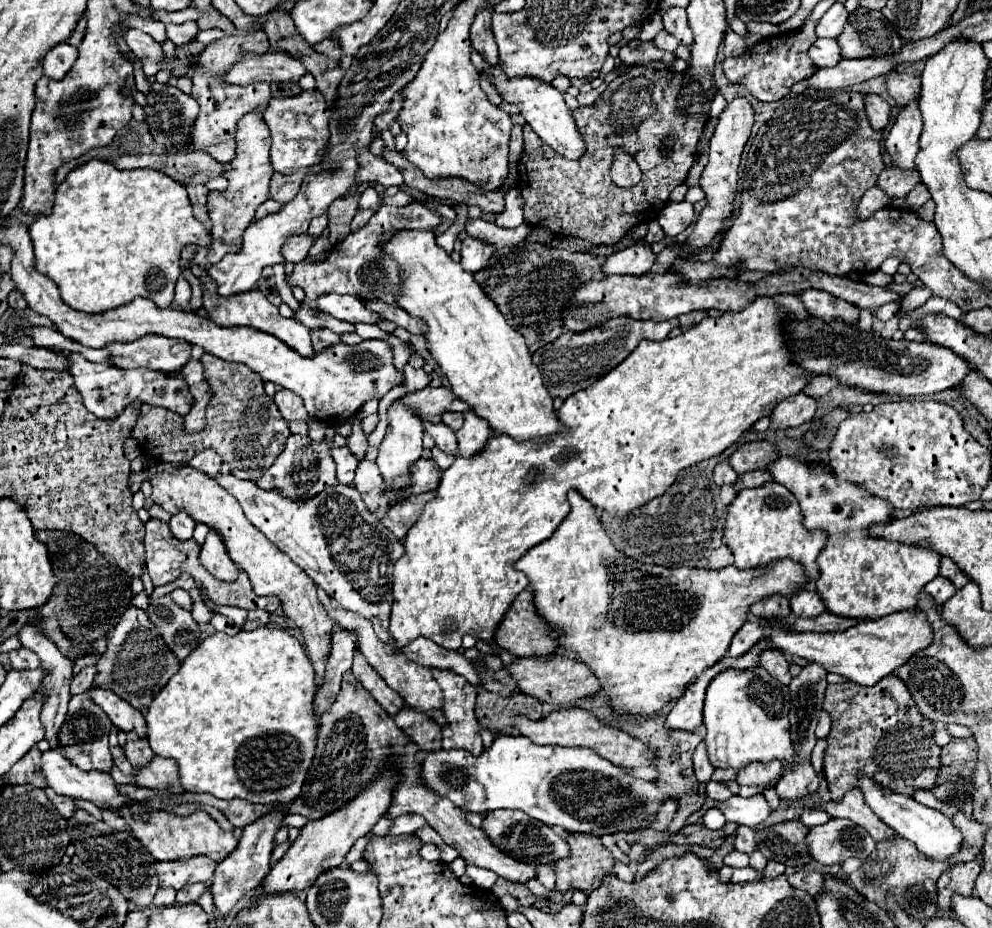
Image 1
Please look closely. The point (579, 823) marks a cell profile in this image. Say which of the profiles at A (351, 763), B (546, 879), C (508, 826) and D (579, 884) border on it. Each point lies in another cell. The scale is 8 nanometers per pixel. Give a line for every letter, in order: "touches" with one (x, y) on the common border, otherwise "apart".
A: touches (437, 792)
B: apart
C: touches (528, 816)
D: touches (583, 833)

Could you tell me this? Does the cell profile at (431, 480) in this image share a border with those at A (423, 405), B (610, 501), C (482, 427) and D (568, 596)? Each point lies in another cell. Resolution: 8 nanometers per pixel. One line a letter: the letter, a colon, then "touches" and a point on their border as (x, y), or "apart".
A: apart
B: touches (440, 479)
C: apart
D: apart

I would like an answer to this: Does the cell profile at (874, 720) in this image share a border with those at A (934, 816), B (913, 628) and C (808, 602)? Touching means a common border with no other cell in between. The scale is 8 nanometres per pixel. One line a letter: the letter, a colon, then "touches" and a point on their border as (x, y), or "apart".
A: touches (882, 786)
B: touches (869, 685)
C: apart

